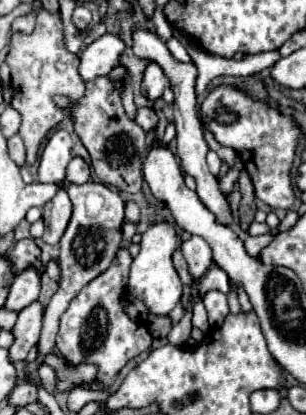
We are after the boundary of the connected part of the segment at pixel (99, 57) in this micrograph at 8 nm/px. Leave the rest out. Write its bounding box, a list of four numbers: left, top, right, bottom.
[79,33,125,83]

